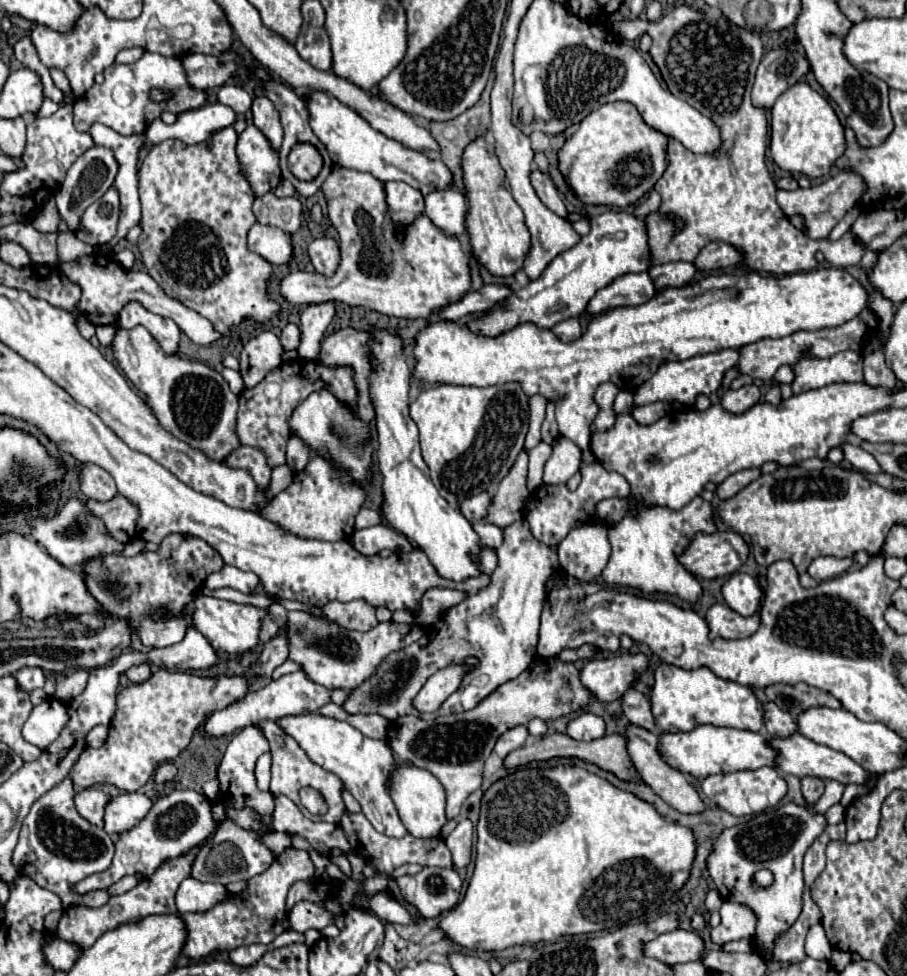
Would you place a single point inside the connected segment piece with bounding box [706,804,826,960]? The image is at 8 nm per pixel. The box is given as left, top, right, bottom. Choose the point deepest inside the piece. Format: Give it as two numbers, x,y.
777,839

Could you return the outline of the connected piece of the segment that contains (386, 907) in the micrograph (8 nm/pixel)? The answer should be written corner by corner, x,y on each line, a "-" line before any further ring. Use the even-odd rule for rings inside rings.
378,892
370,898
370,910
374,910
382,922
392,922
392,924
412,924
414,922
414,916
386,892

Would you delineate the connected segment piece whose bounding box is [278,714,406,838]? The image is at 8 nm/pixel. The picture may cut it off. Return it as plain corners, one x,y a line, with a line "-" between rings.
322,714
284,716
282,720
278,720
278,726
298,742
298,746
314,764
336,774
344,782
346,790
360,802
362,813
378,832
394,838
406,836
406,828
400,822
394,802
386,790
386,774
390,774
394,768
394,756
386,740
366,738
348,722
334,720

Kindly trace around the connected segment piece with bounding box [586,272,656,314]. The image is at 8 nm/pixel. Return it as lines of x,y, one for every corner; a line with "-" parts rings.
648,272
626,274
614,280
612,284
608,284
606,288
602,288
598,296
590,300
586,312
602,314
608,308
616,308
616,306
638,306
654,298
654,294
656,294
656,286

